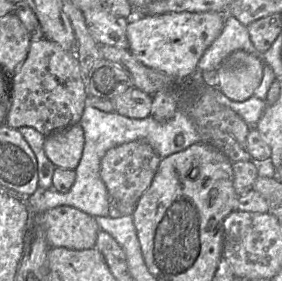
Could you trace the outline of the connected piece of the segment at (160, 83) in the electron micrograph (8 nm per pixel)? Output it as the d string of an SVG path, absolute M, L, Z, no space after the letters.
M100 45L101 58L111 61L123 69L133 81L133 87L151 96L157 92L168 93L175 101L177 108L182 110L193 122L203 142L220 150L230 161L250 161L247 148L247 135L250 126L243 118L229 107L220 104L214 97L215 87L207 86L197 69L194 77L176 77L149 68L138 61L129 50L114 46Z

